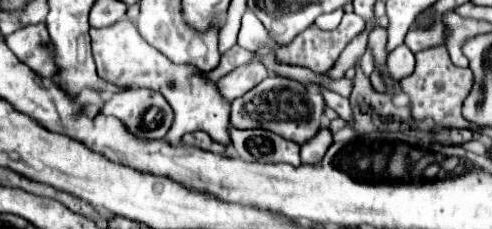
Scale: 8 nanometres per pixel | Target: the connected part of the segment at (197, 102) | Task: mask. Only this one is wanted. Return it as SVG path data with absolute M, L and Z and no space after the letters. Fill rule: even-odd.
M129 19L103 29L91 29L93 57L97 73L101 79L119 87L147 87L159 91L171 105L174 119L167 133L169 145L183 145L183 135L195 131L205 131L213 141L231 147L229 141L229 109L231 105L219 95L217 85L203 79L201 71L191 65L175 65L165 55L155 51L137 31ZM173 85L173 87L169 87Z

